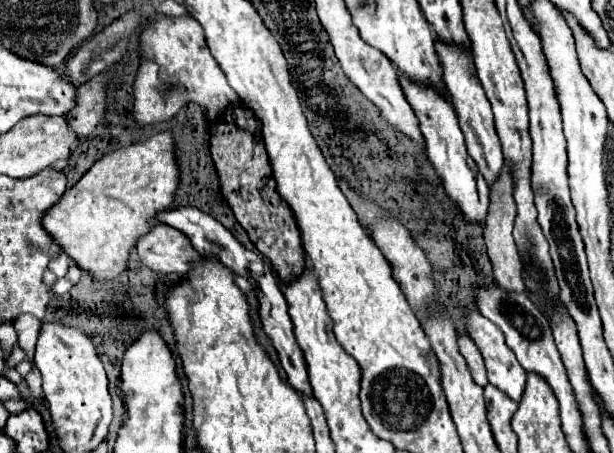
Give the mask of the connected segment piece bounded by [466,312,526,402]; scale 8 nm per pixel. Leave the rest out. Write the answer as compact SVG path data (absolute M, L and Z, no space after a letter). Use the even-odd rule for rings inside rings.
M470 312L468 314L468 334L480 348L488 380L504 394L508 394L514 402L520 402L522 392L526 390L526 370L514 360L514 352L506 348L502 332L482 314Z

